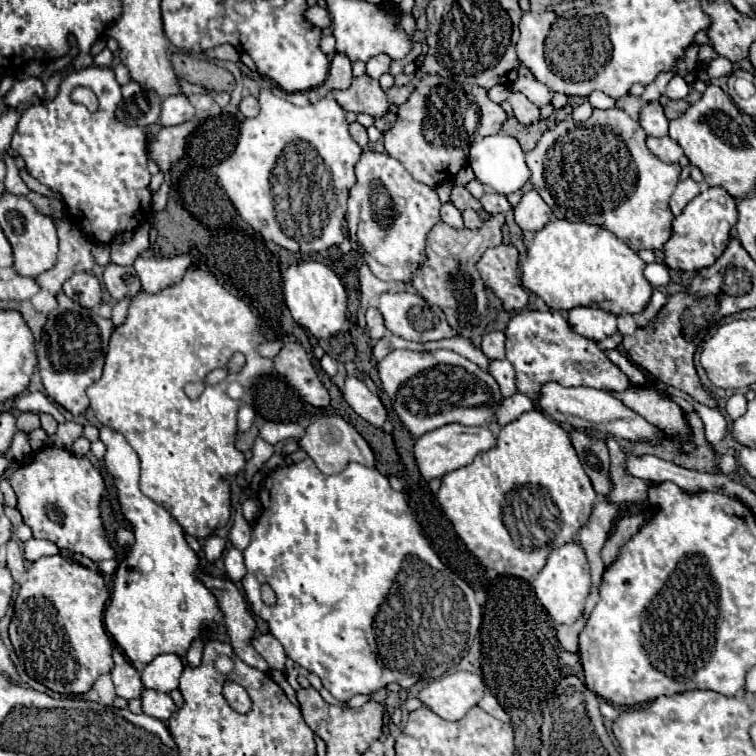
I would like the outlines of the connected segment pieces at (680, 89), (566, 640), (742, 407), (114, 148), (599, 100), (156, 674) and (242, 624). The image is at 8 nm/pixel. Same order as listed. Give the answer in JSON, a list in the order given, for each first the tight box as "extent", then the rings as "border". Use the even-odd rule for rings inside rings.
[{"extent":[666,76,690,100],"border":[[[674,76],[668,86],[666,86],[666,96],[672,98],[672,100],[680,100],[680,98],[686,98],[690,92],[690,86],[686,84],[686,80],[682,76]]]},{"extent":[556,616,586,652],"border":[[[582,616],[574,624],[560,624],[560,626],[556,626],[556,636],[558,636],[558,642],[562,644],[564,650],[578,652],[578,634],[584,628],[584,624],[586,624],[586,618]]]},{"extent":[726,394,746,420],"border":[[[734,394],[734,396],[728,400],[726,410],[728,410],[728,414],[730,414],[732,420],[744,416],[744,414],[746,414],[746,398],[744,398],[744,394]]]},{"extent":[12,66,152,242],"border":[[[88,66],[86,70],[68,74],[58,88],[58,94],[52,100],[40,100],[22,112],[18,126],[14,130],[12,148],[24,158],[26,170],[52,190],[58,190],[64,196],[70,220],[82,228],[94,242],[112,242],[112,238],[126,230],[136,230],[148,216],[152,206],[150,194],[150,172],[146,168],[148,150],[146,136],[142,130],[130,130],[124,124],[116,124],[114,110],[122,100],[120,86],[114,78],[114,72],[100,66]],[[78,86],[90,88],[98,96],[98,110],[92,114],[84,104],[72,102],[72,90]]]},{"extent":[588,92,614,108],"border":[[[592,92],[592,94],[588,96],[588,102],[590,102],[594,108],[610,108],[610,106],[614,106],[614,100],[612,100],[610,96],[602,94],[602,92]]]},{"extent":[140,654,184,692],"border":[[[162,654],[144,666],[140,680],[144,688],[158,690],[158,692],[172,692],[180,684],[182,670],[184,670],[184,664],[178,656]]]},{"extent":[200,576,269,672],"border":[[[200,576],[200,578],[208,588],[212,588],[212,592],[220,602],[220,608],[224,610],[224,622],[228,626],[235,654],[246,664],[262,672],[269,672],[268,663],[258,652],[250,648],[250,638],[256,630],[256,620],[252,618],[252,612],[246,604],[242,590],[228,578],[210,578],[210,576]]]}]

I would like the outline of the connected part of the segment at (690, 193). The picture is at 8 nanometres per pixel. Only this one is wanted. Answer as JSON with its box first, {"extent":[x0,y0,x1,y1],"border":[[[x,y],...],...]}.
{"extent":[670,178,700,216],"border":[[[692,178],[680,182],[680,184],[676,186],[672,198],[670,198],[670,210],[672,210],[672,214],[674,214],[674,216],[680,216],[680,212],[684,210],[684,206],[686,206],[696,194],[700,194],[700,184],[696,184]]]}

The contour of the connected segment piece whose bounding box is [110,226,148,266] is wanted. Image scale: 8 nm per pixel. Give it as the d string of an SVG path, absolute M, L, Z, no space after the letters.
M140 226L134 232L134 238L126 244L110 244L112 262L118 266L132 266L136 256L140 256L148 248L148 226Z

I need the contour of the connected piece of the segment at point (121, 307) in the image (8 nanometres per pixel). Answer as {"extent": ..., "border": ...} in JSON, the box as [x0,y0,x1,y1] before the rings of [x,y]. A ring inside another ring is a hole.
{"extent":[112,298,132,326],"border":[[[126,298],[126,300],[120,300],[120,302],[114,306],[114,310],[112,310],[112,322],[114,322],[116,326],[122,326],[122,324],[126,322],[126,316],[128,316],[128,308],[130,308],[130,304],[132,304],[132,300]]]}

